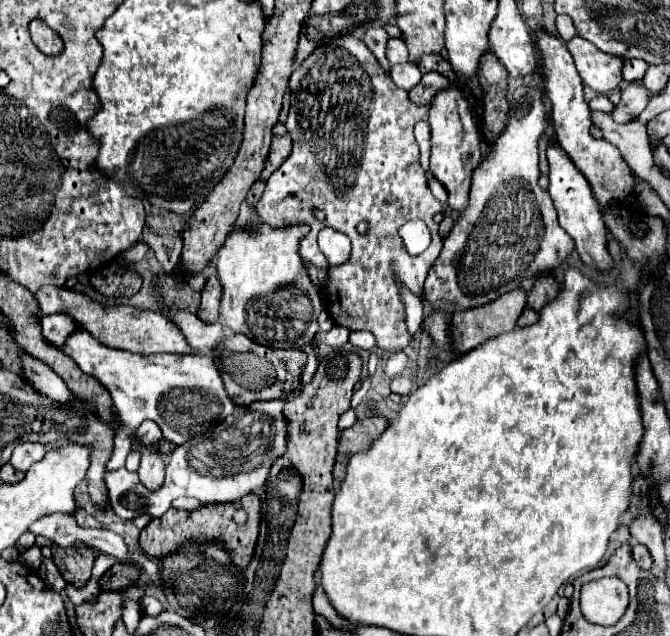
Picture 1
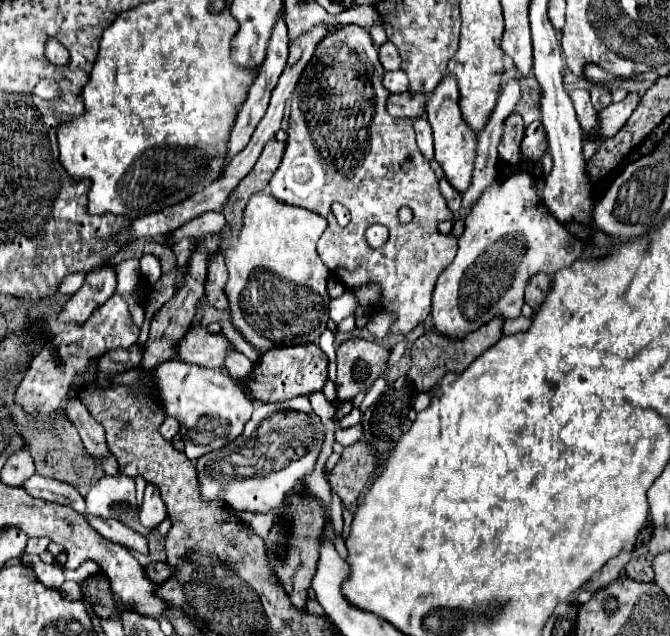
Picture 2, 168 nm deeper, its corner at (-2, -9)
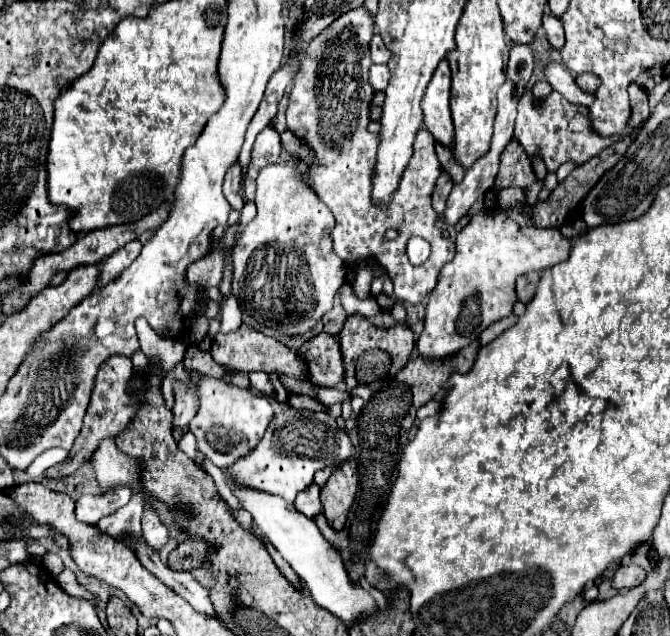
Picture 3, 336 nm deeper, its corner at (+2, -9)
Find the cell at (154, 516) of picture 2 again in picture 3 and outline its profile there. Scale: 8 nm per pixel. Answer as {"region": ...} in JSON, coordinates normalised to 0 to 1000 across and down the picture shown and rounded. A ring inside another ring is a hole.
{"region":[[[221,796],[215,799],[215,808],[212,808],[212,843],[215,843],[218,855],[224,862],[230,862],[233,868],[239,862],[245,862],[251,852],[251,830],[236,818],[233,805],[224,802]]]}

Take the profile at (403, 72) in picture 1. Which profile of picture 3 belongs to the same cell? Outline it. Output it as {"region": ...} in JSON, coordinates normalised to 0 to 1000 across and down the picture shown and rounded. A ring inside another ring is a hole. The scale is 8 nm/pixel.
{"region":[[[555,101],[549,113],[549,129],[558,142],[576,142],[576,132],[582,129],[582,116],[576,101]]]}

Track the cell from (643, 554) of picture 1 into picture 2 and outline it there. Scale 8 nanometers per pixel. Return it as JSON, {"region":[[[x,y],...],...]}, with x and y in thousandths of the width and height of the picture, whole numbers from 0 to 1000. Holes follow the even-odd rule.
{"region":[[[961,874],[940,881],[934,890],[934,903],[952,915],[973,915],[976,912],[976,896]]]}

